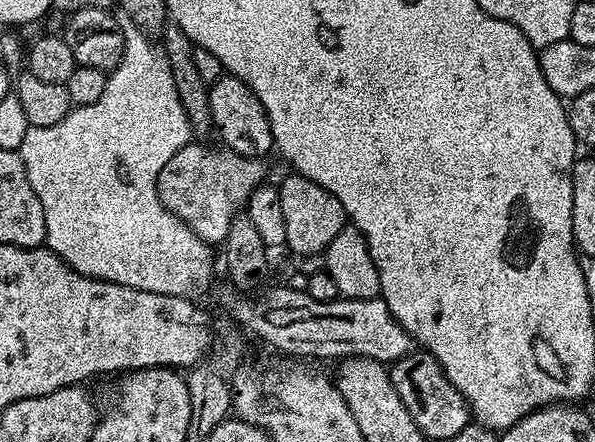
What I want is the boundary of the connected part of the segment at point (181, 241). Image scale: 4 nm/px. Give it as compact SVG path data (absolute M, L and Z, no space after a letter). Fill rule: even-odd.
M125 20L122 28L124 31L122 59L118 63L118 67L108 73L106 91L102 91L98 103L73 107L66 115L66 119L62 119L62 123L54 123L54 127L29 127L18 152L26 167L30 187L34 187L34 195L38 195L38 203L42 203L42 211L46 219L44 239L47 248L57 253L67 265L74 267L74 271L99 281L118 283L122 287L134 287L138 291L154 291L158 295L196 299L199 298L199 293L207 291L208 284L212 281L213 250L204 244L204 240L189 225L179 221L173 213L169 213L168 208L161 203L158 195L158 179L162 167L166 167L166 163L170 163L170 159L174 159L174 155L178 155L178 151L182 151L182 147L189 145L194 134L190 120L186 117L186 111L182 109L182 103L179 102L178 93L174 87L174 77L170 73L170 67L167 65L167 59L163 52L155 44L152 46L153 38L132 21Z

